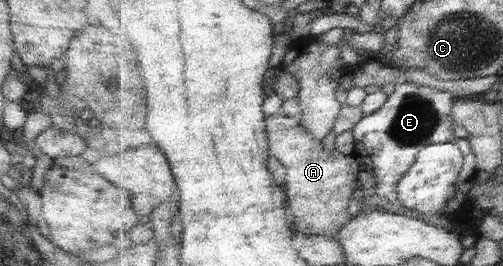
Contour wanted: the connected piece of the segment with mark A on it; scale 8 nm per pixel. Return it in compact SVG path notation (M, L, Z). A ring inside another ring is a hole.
M282 112L267 115L266 126L270 140L269 154L281 159L289 169L288 180L283 187L288 195L289 213L295 218L293 228L306 235L335 238L354 217L348 208L359 180L359 162L353 154L326 149L324 141L309 133L298 119L285 116Z

